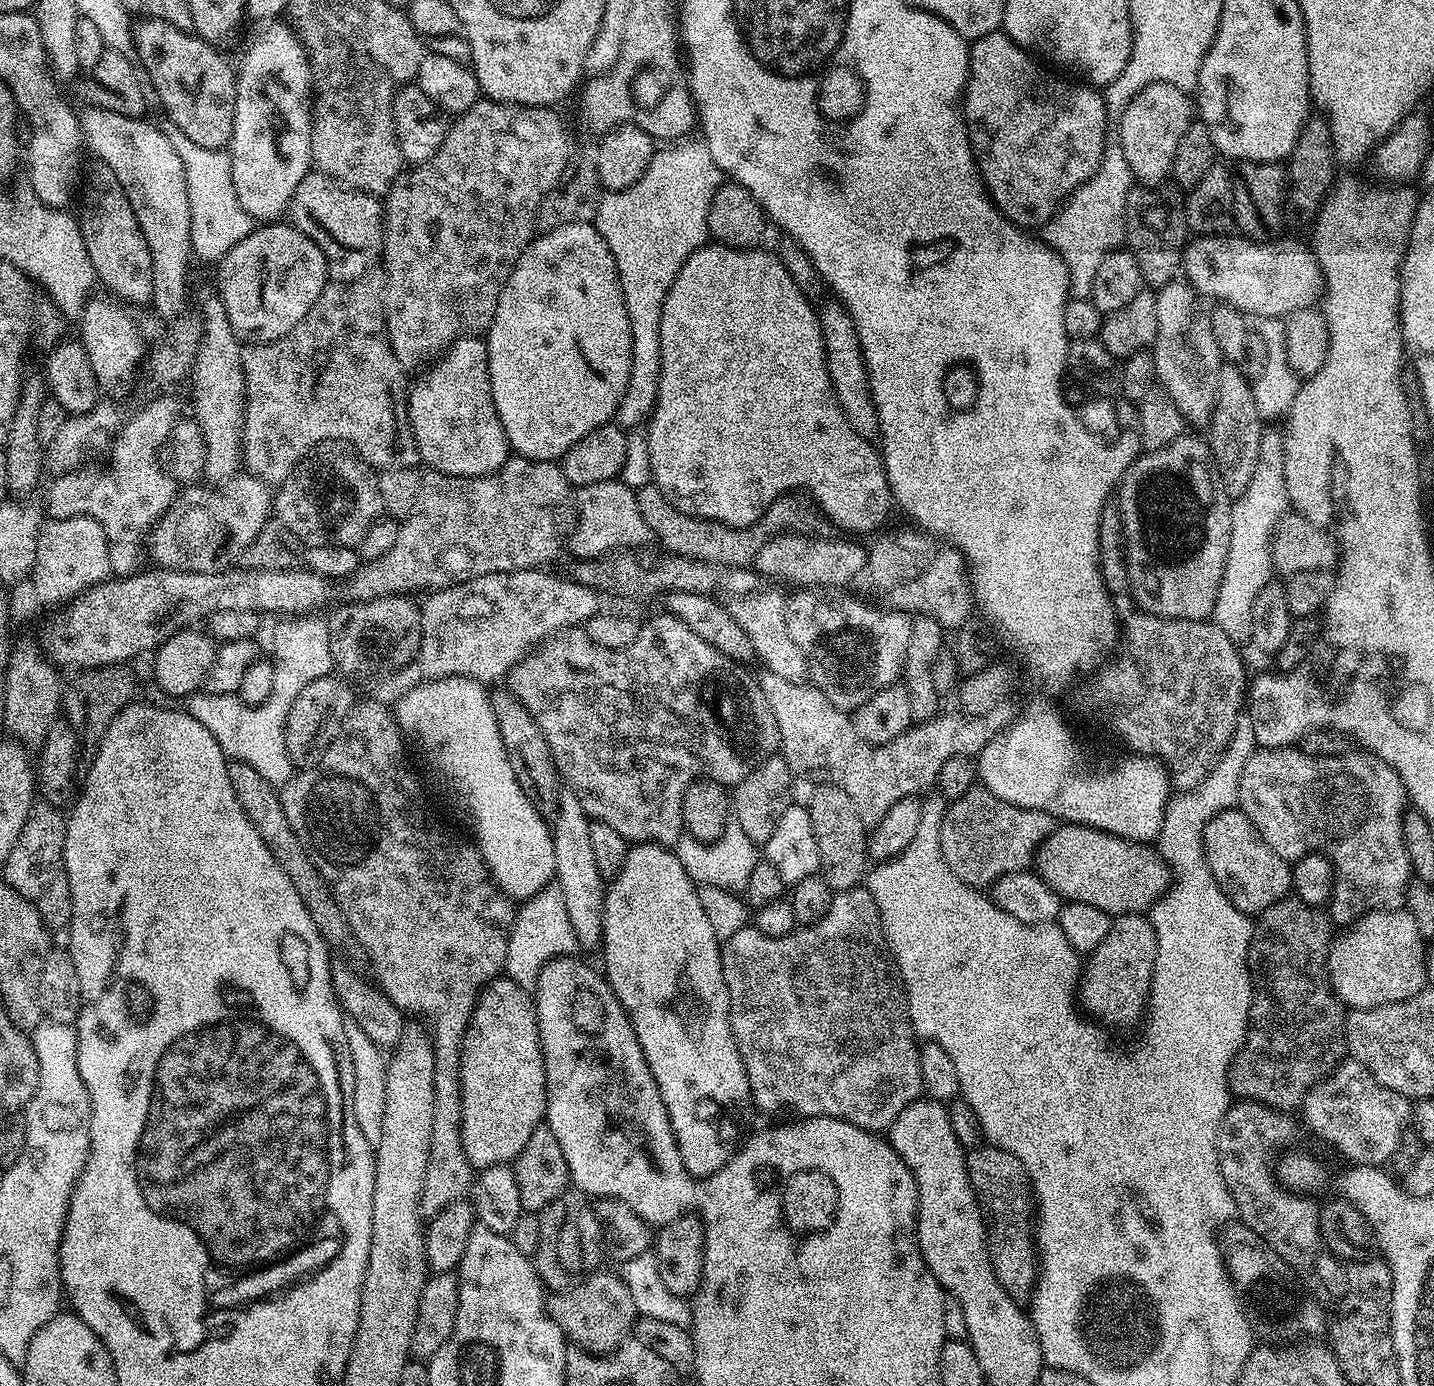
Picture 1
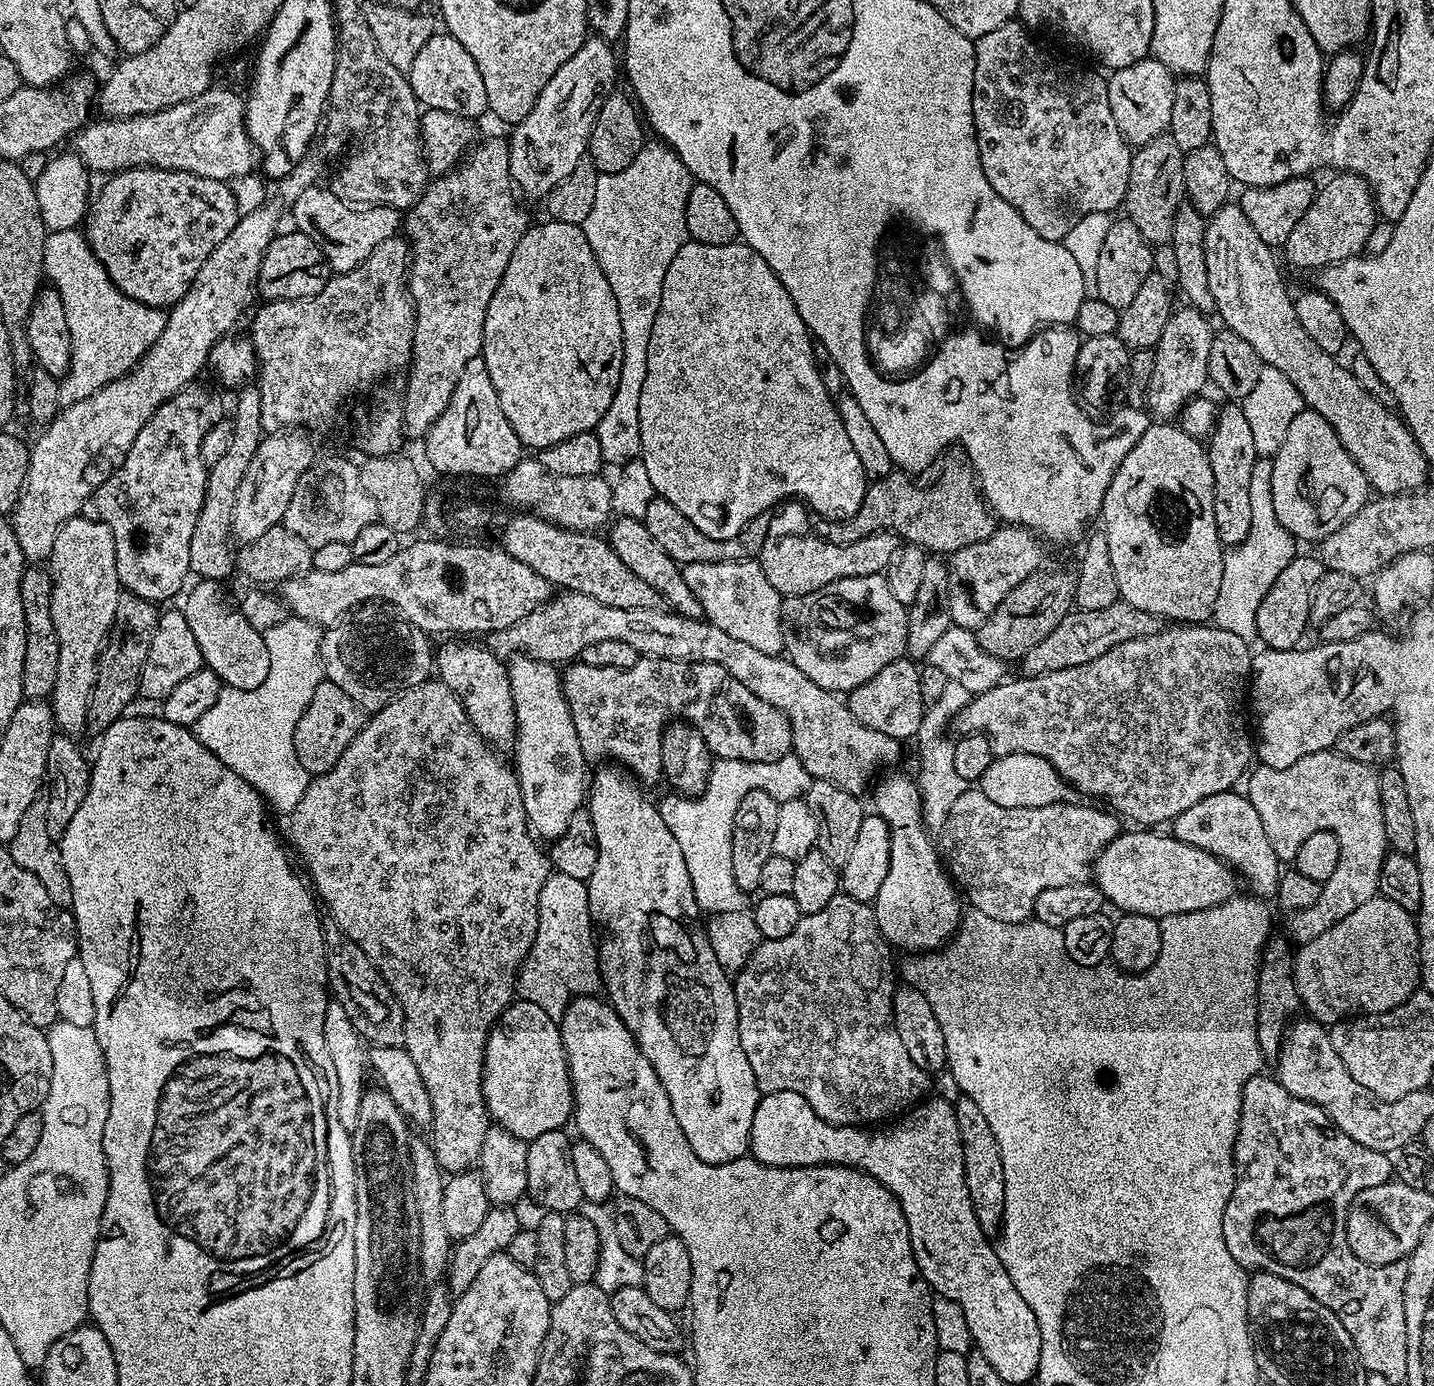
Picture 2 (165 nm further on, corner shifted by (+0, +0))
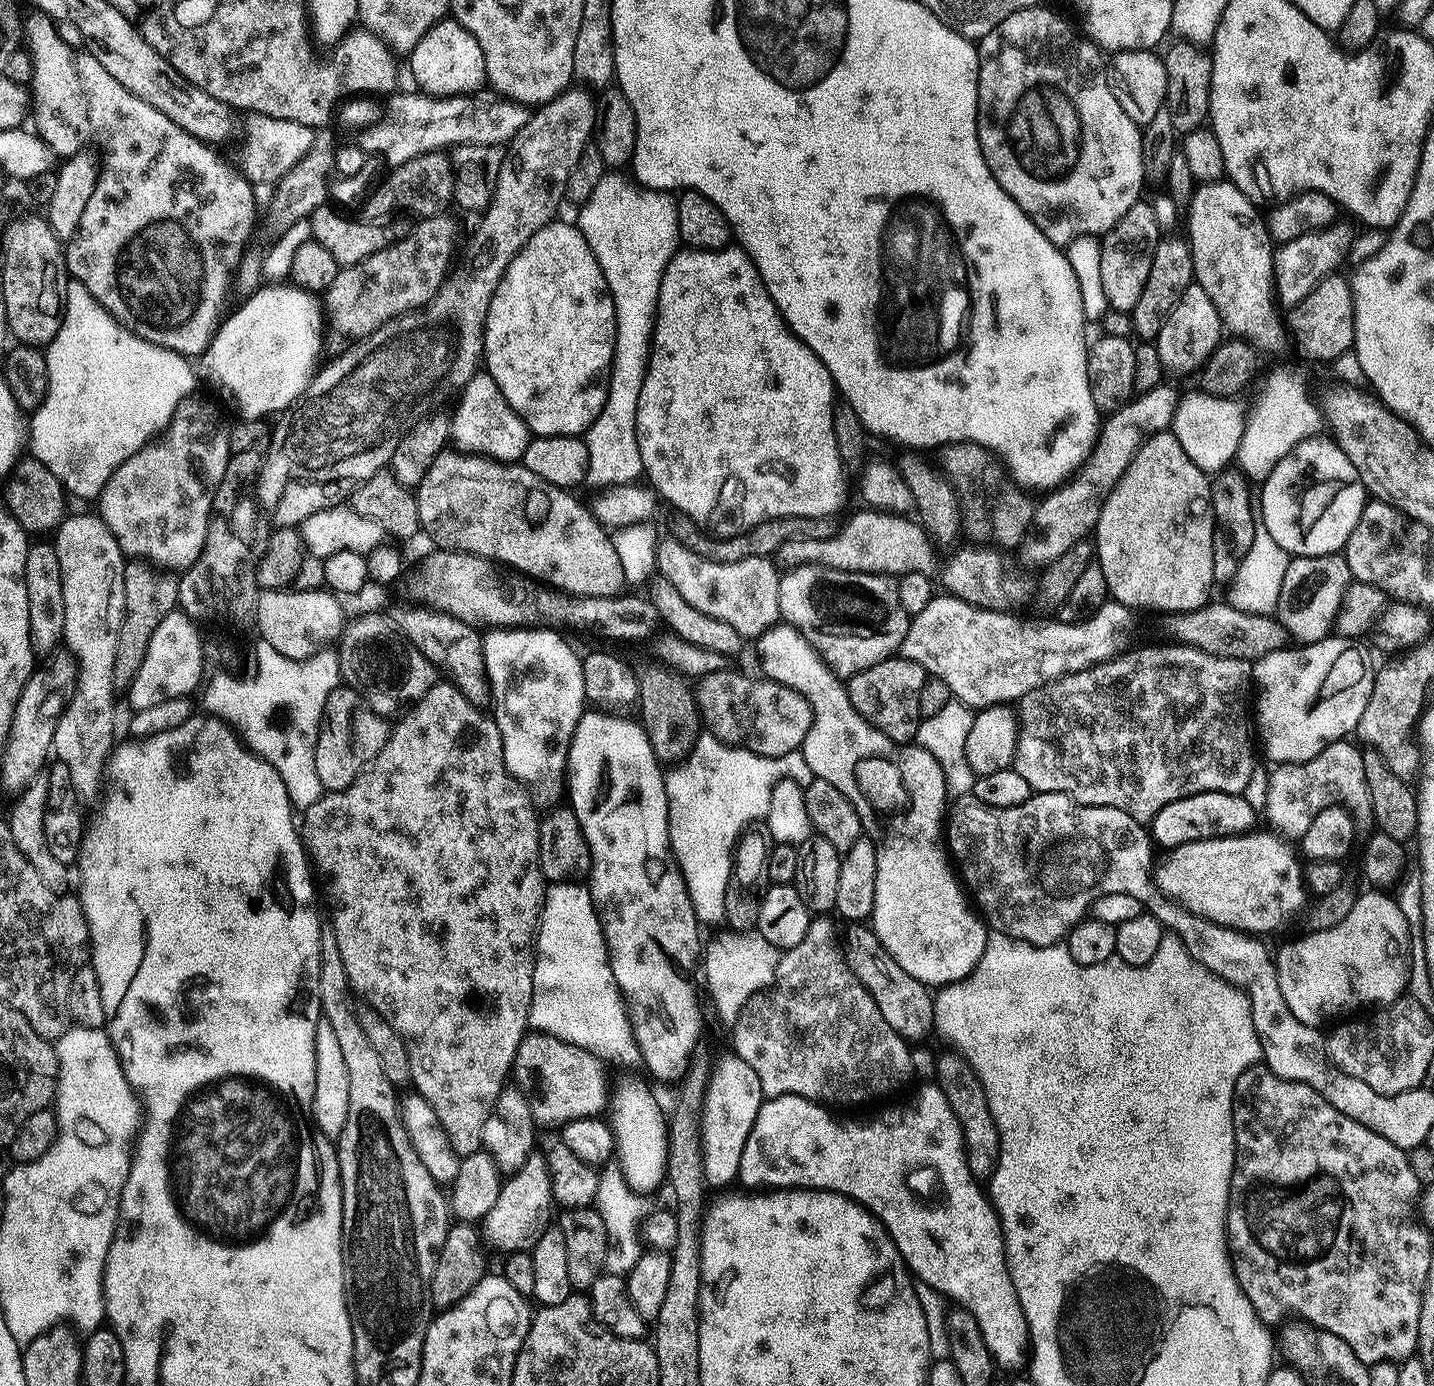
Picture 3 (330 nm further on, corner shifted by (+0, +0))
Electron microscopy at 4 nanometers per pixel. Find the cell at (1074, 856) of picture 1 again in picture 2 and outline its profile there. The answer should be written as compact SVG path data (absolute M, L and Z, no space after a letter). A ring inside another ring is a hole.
M1128 830L1121 831L1120 835L1111 840L1108 845L1102 850L1102 854L1098 854L1098 858L1094 861L1094 883L1099 888L1100 893L1104 895L1105 901L1109 905L1113 904L1116 908L1121 908L1121 913L1127 914L1133 912L1134 914L1142 914L1143 916L1155 916L1157 918L1163 918L1166 916L1173 916L1174 914L1190 914L1191 912L1197 912L1198 910L1206 910L1207 908L1213 908L1218 906L1222 902L1233 899L1237 895L1238 889L1238 877L1223 860L1219 860L1214 854L1210 854L1206 850L1198 850L1198 846L1190 846L1186 842L1177 840L1175 836L1171 834L1165 834L1160 830L1132 830L1136 832L1128 832Z

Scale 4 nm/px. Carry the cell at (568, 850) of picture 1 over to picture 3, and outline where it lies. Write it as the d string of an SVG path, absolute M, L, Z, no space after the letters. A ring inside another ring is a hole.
M496 626L483 633L484 672L488 676L490 700L496 703L494 719L502 734L504 761L521 784L525 785L535 803L556 806L566 792L568 751L574 730L586 711L582 686L581 657L559 636L545 626Z

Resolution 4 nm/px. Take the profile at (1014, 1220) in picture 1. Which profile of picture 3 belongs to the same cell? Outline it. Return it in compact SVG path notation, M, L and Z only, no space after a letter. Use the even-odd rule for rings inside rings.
M947 1050L936 1056L936 1073L934 1075L935 1083L940 1085L940 1089L946 1094L946 1098L950 1102L950 1106L954 1110L954 1114L960 1123L960 1129L964 1135L964 1151L968 1153L968 1165L973 1176L977 1178L991 1177L993 1168L996 1167L998 1158L1000 1157L1000 1139L998 1138L998 1130L994 1126L994 1118L988 1109L988 1099L986 1098L986 1090L982 1090L982 1082L978 1078L978 1074L968 1063L964 1061L963 1056L955 1050Z

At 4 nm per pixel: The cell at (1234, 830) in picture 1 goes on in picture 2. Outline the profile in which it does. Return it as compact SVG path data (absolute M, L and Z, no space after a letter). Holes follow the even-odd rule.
M1229 790L1210 794L1210 798L1202 798L1202 802L1190 806L1190 810L1182 810L1182 814L1171 821L1171 835L1223 860L1243 883L1244 880L1248 883L1247 891L1253 897L1275 897L1282 875L1282 861L1274 854L1274 850L1270 850L1270 842L1266 842L1266 830L1262 830L1262 818L1258 818L1258 810L1254 810L1247 795L1240 793L1239 796L1238 793Z

